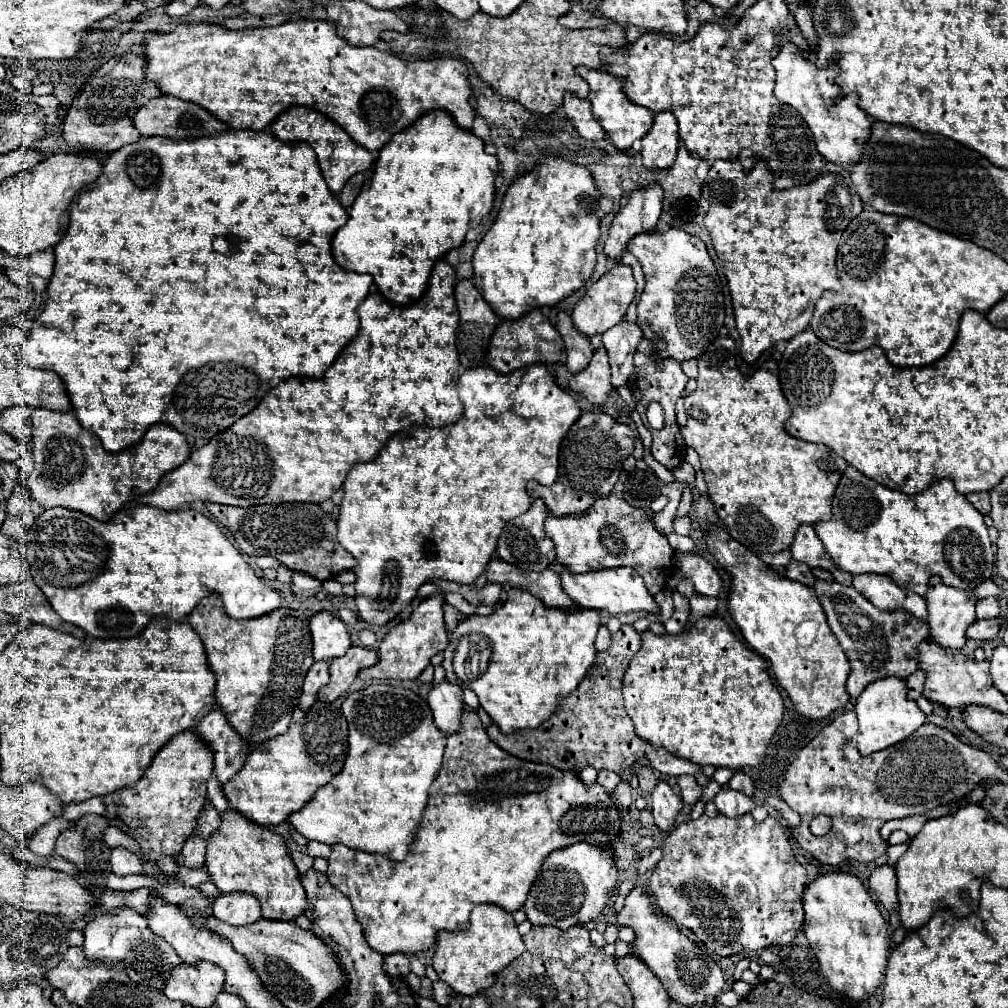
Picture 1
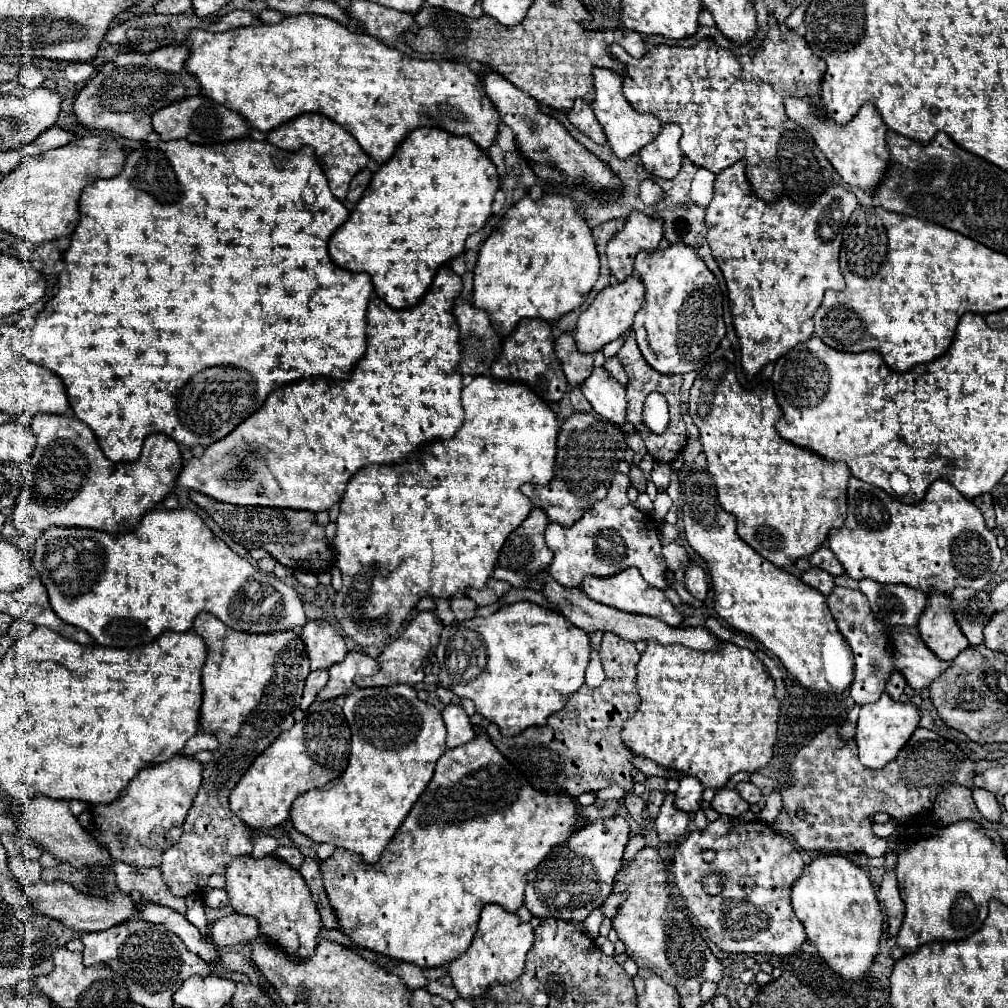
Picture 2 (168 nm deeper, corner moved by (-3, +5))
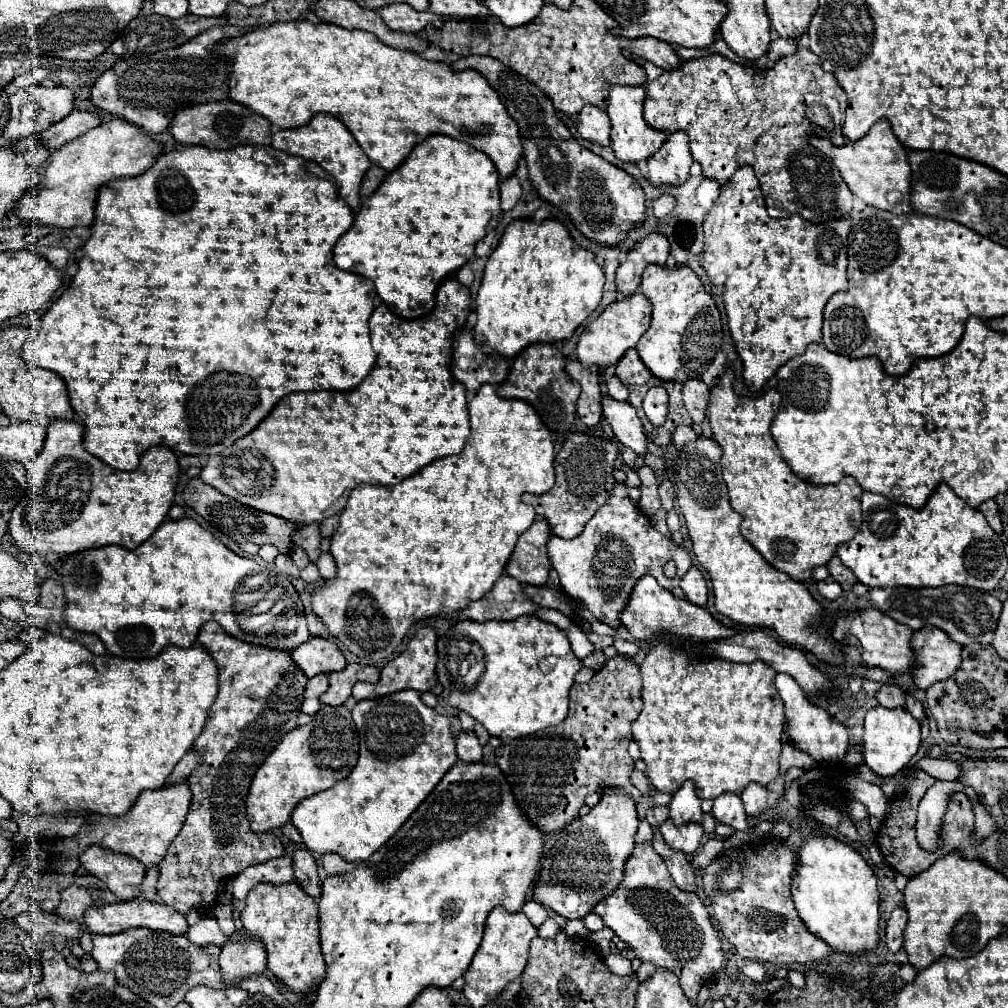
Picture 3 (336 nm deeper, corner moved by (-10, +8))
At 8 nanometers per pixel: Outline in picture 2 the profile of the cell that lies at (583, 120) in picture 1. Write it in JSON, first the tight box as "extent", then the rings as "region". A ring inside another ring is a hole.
{"extent":[567,99,607,145],"region":[[[577,99],[575,101],[575,107],[567,113],[567,119],[571,121],[573,127],[577,127],[583,135],[591,137],[595,143],[599,143],[599,145],[605,145],[607,143],[605,133],[603,133],[601,125],[599,125],[597,117],[593,115],[593,109],[591,109],[589,103]]]}

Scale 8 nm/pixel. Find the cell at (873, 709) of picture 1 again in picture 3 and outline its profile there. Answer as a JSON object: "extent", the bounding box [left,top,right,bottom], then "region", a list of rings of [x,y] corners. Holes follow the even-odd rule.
{"extent":[864,706,920,776],"region":[[[874,706],[864,720],[864,760],[880,776],[894,776],[904,770],[920,748],[920,722],[906,708]]]}

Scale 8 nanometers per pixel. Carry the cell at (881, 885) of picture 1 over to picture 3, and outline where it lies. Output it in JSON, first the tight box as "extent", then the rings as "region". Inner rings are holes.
{"extent":[886,904,908,952],"region":[[[900,904],[894,908],[886,924],[886,944],[890,952],[898,952],[902,948],[902,932],[906,924],[908,924],[908,914],[906,914],[906,908]]]}

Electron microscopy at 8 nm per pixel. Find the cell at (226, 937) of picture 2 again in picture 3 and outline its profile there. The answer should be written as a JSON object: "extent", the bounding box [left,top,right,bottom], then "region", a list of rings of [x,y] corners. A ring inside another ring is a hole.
{"extent":[220,936,266,986],"region":[[[252,936],[228,940],[220,946],[220,968],[224,972],[224,986],[236,986],[242,978],[264,972],[266,950],[262,940]]]}

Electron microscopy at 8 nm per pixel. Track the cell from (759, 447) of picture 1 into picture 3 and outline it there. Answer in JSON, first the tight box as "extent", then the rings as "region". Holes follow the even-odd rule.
{"extent":[706,368,862,582],"region":[[[726,368],[724,374],[716,378],[716,384],[710,386],[706,408],[714,440],[722,448],[722,474],[730,504],[744,518],[740,526],[742,536],[774,568],[794,580],[806,582],[812,578],[814,566],[824,566],[828,558],[836,554],[838,544],[848,542],[858,532],[860,520],[858,526],[854,526],[854,514],[862,516],[862,488],[852,476],[844,476],[838,484],[826,486],[796,476],[770,434],[780,393],[772,388],[758,398],[738,396],[734,392],[734,374],[734,368]]]}

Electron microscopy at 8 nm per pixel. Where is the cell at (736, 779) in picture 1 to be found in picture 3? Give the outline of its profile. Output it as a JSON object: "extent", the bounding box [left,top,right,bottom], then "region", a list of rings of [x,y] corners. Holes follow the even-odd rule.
{"extent":[740,782,768,818],"region":[[[752,782],[744,788],[744,792],[740,796],[742,796],[742,802],[744,802],[746,814],[750,818],[768,810],[768,790],[766,790],[766,786]]]}

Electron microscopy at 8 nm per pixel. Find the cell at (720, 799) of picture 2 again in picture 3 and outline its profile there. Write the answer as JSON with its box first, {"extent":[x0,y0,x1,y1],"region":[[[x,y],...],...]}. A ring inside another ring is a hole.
{"extent":[712,794,750,832],"region":[[[720,794],[714,800],[714,808],[712,808],[712,816],[718,822],[724,822],[728,826],[732,826],[734,830],[740,832],[750,832],[750,822],[742,804],[742,798],[738,794]]]}

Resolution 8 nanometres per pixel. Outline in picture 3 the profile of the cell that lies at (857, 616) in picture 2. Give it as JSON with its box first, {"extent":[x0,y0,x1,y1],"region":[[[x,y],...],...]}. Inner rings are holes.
{"extent":[876,684,904,708],"region":[[[884,684],[878,692],[876,692],[876,700],[880,706],[884,708],[898,708],[904,706],[904,692],[898,686],[888,686]]]}

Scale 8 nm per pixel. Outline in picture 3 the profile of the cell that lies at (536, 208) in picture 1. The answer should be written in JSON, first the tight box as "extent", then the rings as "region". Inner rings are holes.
{"extent":[474,218,604,358],"region":[[[520,218],[520,220],[514,220],[512,224],[508,224],[508,228],[504,230],[498,246],[492,250],[488,262],[486,262],[486,268],[484,268],[484,276],[482,276],[482,284],[480,284],[480,290],[478,290],[478,296],[476,296],[476,312],[478,312],[478,322],[474,326],[474,334],[476,334],[476,342],[484,346],[484,352],[498,352],[502,358],[514,358],[522,348],[526,348],[528,344],[532,342],[560,342],[560,340],[566,340],[574,334],[574,330],[596,310],[596,306],[600,304],[602,300],[602,286],[604,286],[604,270],[602,266],[596,262],[594,254],[586,248],[582,248],[568,232],[566,224],[562,224],[560,220],[556,218],[546,218],[542,224],[536,224],[534,220],[530,218]]]}

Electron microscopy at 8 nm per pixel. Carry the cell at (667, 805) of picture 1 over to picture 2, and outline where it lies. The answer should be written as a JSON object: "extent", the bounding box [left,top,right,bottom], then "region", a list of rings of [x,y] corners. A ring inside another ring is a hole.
{"extent":[655,795,689,843],"region":[[[665,795],[661,813],[655,819],[655,831],[663,843],[679,841],[681,837],[685,837],[689,833],[689,817],[687,817],[687,813],[675,809],[673,797],[675,795]]]}

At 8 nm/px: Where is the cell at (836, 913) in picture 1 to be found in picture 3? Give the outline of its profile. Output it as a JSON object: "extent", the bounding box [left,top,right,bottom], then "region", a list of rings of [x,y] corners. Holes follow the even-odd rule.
{"extent":[792,834,880,956],"region":[[[814,834],[808,836],[798,856],[800,864],[792,878],[792,898],[808,930],[846,956],[874,950],[880,940],[880,896],[878,878],[866,860],[848,844],[832,836]]]}

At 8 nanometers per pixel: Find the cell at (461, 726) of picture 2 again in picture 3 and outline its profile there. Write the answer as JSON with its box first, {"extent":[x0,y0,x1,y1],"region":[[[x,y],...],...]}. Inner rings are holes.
{"extent":[456,730,482,762],"region":[[[462,730],[456,738],[456,754],[464,762],[478,762],[482,758],[482,746],[474,732]]]}

